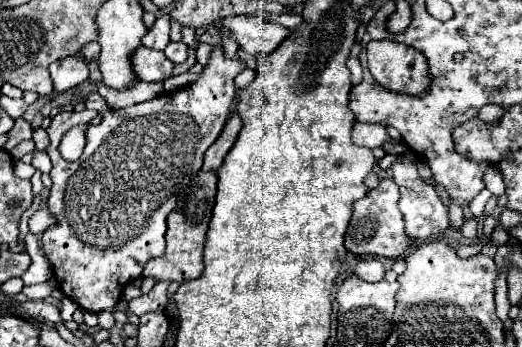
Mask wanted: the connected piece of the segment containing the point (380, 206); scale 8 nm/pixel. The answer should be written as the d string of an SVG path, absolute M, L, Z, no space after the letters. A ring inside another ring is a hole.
M382 179L380 185L366 193L366 197L354 201L350 227L344 237L344 247L354 255L370 255L370 257L388 257L400 259L408 253L408 237L404 231L402 213L398 209L398 185L392 179Z

